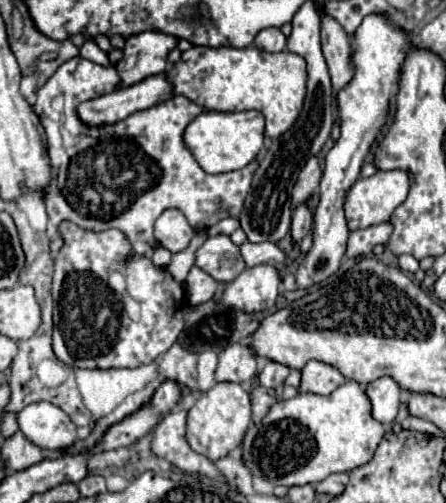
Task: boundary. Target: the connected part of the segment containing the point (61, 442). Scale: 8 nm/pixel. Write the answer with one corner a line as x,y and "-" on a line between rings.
49,401
29,403
17,413
17,423
21,433
41,449
65,449
77,439
69,415

